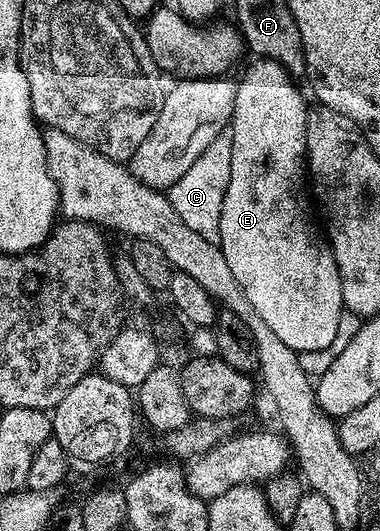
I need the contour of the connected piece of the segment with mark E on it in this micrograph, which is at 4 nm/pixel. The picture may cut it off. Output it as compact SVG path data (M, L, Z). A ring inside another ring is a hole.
M259 58L253 59L251 62L253 64L245 70L244 78L242 80L239 79L236 87L236 101L234 102L232 123L230 125L230 139L232 141L232 149L230 150L230 186L226 186L226 198L222 202L222 222L220 223L218 243L222 254L226 254L226 262L230 262L230 270L233 272L234 278L238 280L238 286L246 294L250 306L254 306L258 318L262 318L262 322L266 322L266 326L270 326L270 330L274 330L274 334L278 334L278 338L282 338L282 342L286 342L286 346L290 346L290 350L294 350L298 354L324 351L334 342L334 336L338 332L338 322L346 312L346 309L342 298L342 278L338 274L338 266L334 262L332 248L322 235L317 221L316 224L312 221L314 208L310 203L309 193L306 191L306 157L308 154L306 118L308 117L310 104L309 101L304 101L303 94L300 93L299 88L296 86L297 81L280 64L274 63L272 60Z

